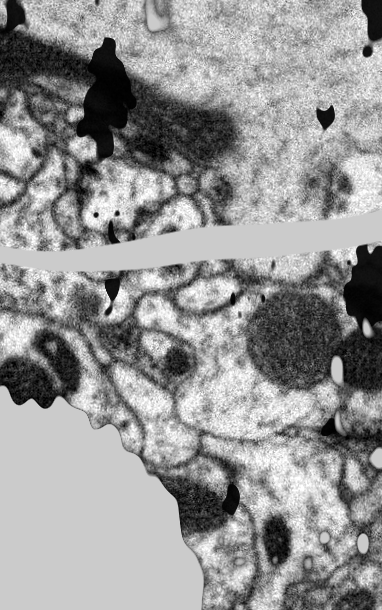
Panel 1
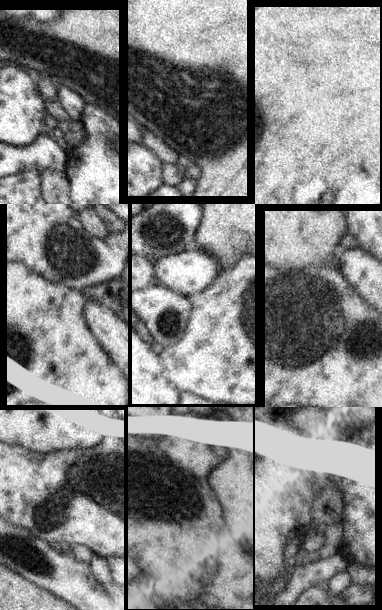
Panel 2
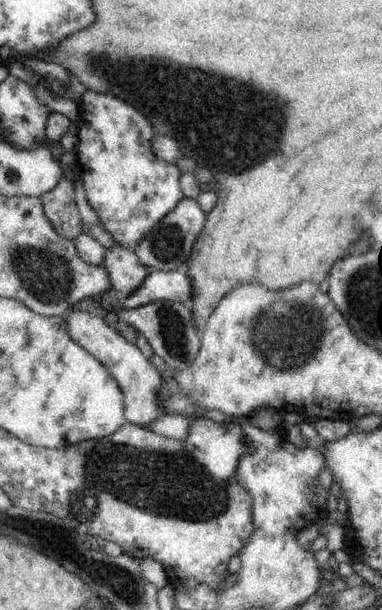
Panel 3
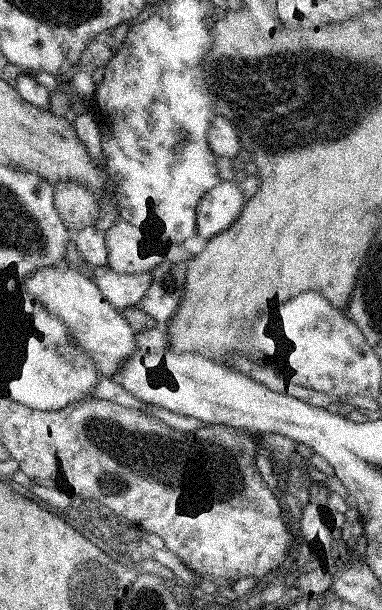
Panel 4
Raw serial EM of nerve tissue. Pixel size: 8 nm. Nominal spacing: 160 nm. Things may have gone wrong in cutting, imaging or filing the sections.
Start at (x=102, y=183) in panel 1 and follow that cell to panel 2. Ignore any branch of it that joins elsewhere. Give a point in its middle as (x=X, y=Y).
(x=103, y=183)

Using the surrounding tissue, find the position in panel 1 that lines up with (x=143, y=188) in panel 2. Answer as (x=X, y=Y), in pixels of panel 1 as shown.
(x=157, y=201)

